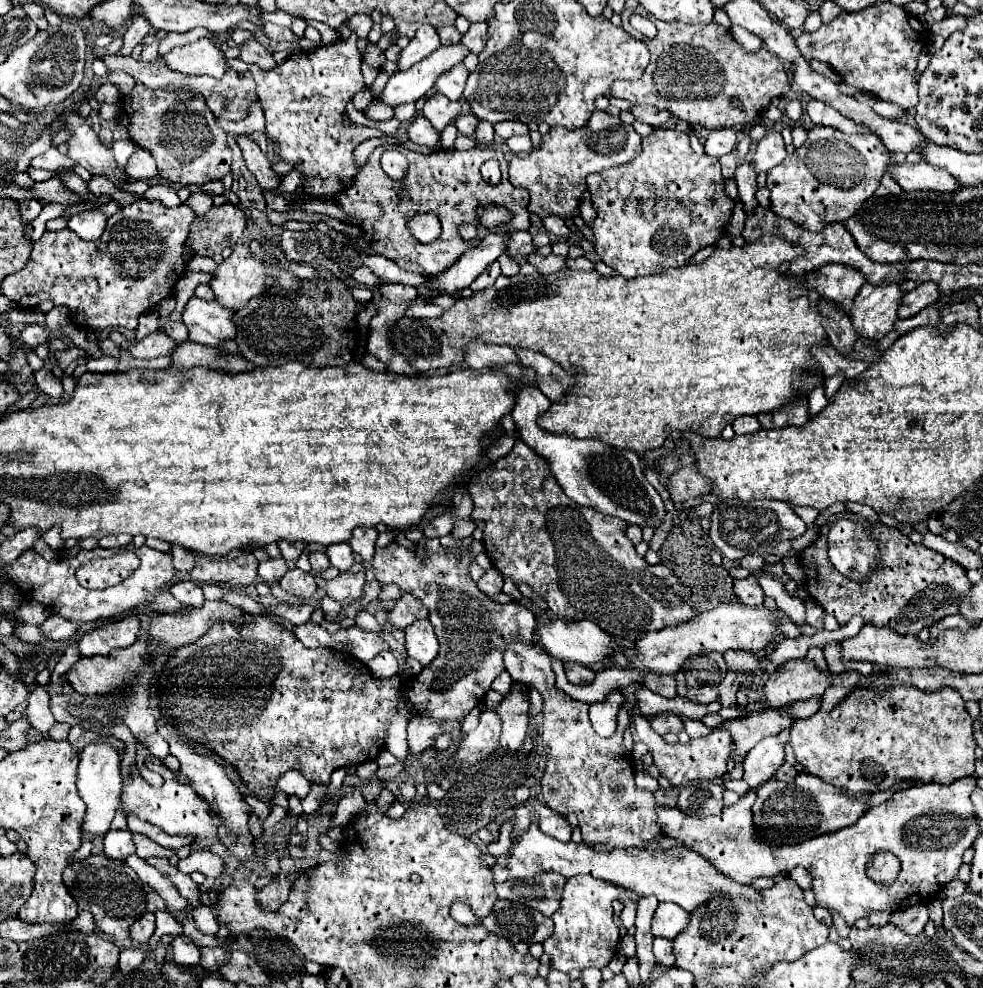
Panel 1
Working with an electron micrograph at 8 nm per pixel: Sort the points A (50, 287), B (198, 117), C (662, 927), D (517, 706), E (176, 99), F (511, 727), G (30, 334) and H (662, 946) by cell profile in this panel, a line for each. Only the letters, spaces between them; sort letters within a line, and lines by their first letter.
A
B E
C
D F
G
H

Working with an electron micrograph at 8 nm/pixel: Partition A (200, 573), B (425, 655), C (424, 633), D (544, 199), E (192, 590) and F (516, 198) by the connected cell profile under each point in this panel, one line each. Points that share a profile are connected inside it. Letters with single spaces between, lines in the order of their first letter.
A
B C
D
E
F

